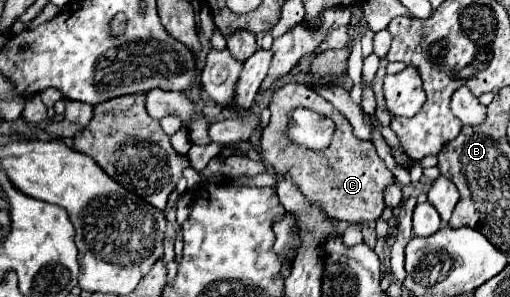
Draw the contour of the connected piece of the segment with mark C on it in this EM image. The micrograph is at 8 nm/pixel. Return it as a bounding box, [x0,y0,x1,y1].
[261,84,395,222]

